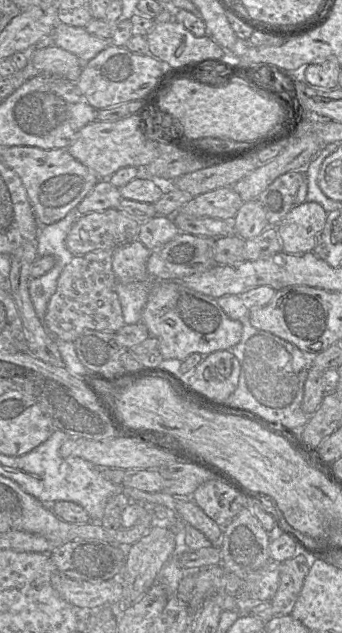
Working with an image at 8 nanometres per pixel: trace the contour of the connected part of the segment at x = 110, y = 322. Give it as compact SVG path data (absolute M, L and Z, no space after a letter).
M95 250L74 256L61 272L55 293L49 299L43 324L56 338L74 342L84 330L117 332L124 324L122 307L112 269L112 251Z

